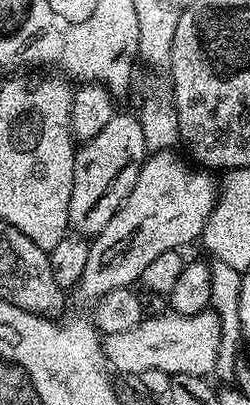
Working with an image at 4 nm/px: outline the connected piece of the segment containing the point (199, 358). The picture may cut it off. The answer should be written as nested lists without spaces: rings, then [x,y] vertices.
[[[212,310],[201,312],[198,316],[164,314],[142,319],[131,330],[104,337],[105,363],[114,373],[122,372],[131,378],[137,378],[145,370],[161,370],[169,376],[195,374],[208,377],[209,371],[217,364],[221,331],[223,325],[217,313]]]

